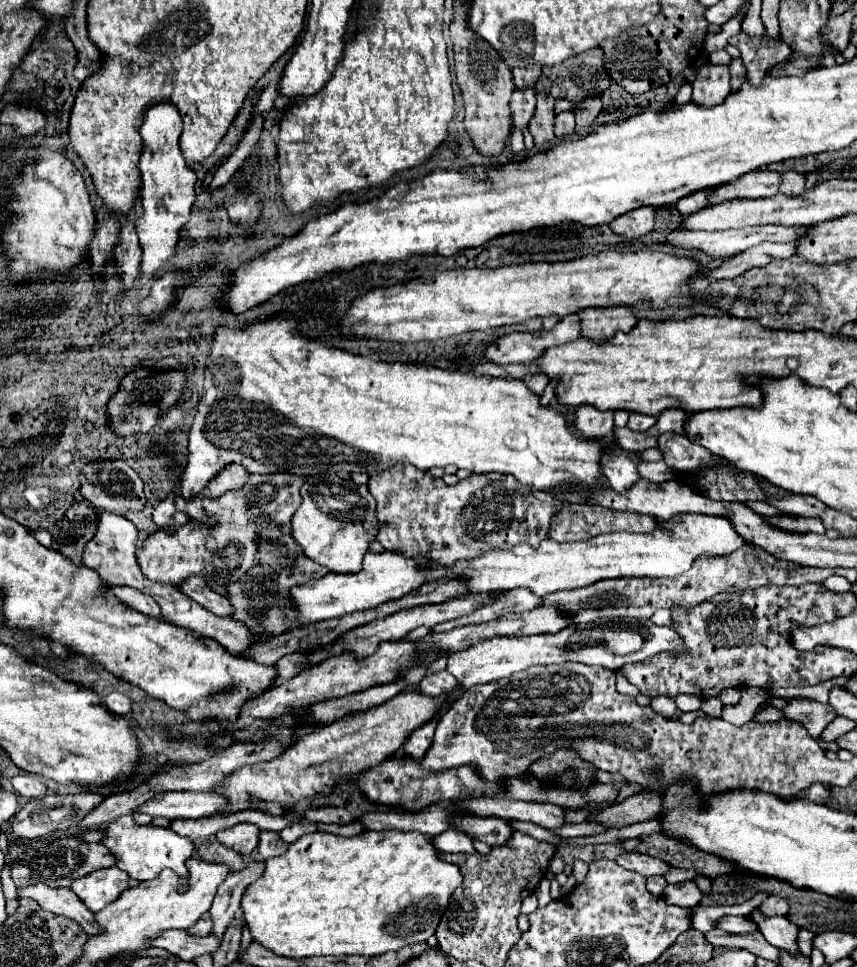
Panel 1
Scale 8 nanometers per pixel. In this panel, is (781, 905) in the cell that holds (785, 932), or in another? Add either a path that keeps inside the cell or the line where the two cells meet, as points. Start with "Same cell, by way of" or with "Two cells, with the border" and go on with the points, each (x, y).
Two cells, with the border (758, 908), (758, 912), (761, 915), (764, 915), (765, 917), (786, 916)

